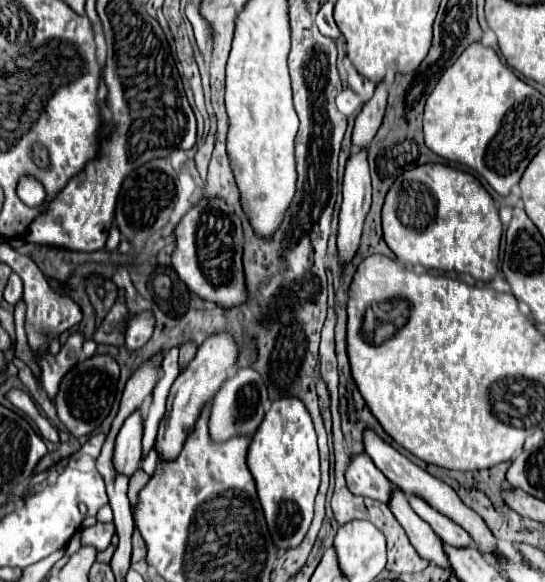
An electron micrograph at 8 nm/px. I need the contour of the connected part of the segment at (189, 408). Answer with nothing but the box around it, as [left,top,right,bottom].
[155,331,239,459]

